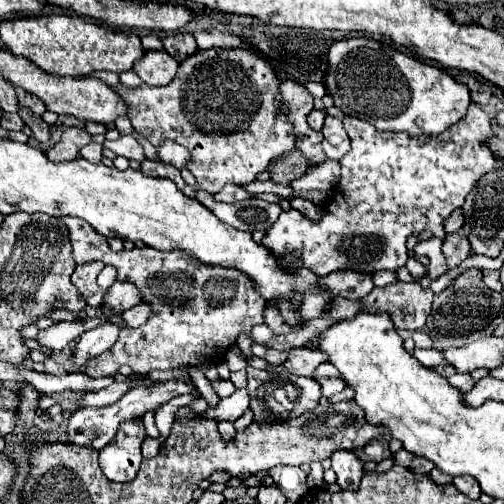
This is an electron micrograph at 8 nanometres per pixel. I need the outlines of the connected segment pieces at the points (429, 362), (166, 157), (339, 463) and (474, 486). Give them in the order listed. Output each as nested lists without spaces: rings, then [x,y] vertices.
[[[415,348],[413,356],[415,356],[423,366],[429,366],[429,368],[439,366],[439,364],[445,364],[445,356],[443,356],[439,350],[419,350],[419,348]]]
[[[165,140],[161,146],[157,146],[157,156],[163,164],[171,164],[179,170],[187,168],[191,164],[191,154],[185,146],[173,142],[173,140]]]
[[[337,450],[331,454],[333,470],[337,474],[337,484],[345,490],[359,488],[359,480],[363,476],[363,464],[353,450]]]
[[[457,476],[457,478],[453,478],[453,486],[473,500],[479,498],[479,494],[481,494],[481,488],[473,476]]]

